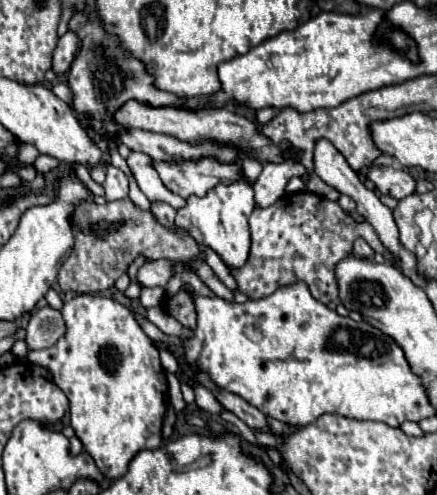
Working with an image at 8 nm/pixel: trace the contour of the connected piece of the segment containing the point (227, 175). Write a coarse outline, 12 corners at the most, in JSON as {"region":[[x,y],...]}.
{"region":[[212,158],[154,162],[164,186],[188,198],[244,178]]}

